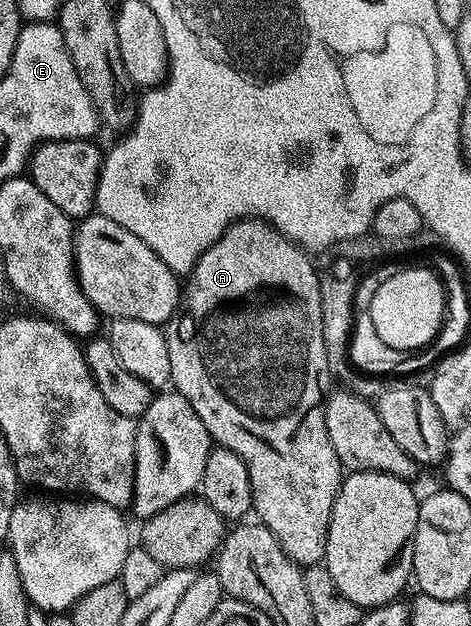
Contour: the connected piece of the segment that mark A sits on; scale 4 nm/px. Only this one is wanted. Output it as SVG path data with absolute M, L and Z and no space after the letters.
M257 218L236 220L226 227L224 234L220 234L220 238L212 242L212 246L204 250L202 257L195 262L193 270L181 289L174 317L166 321L164 325L168 342L170 384L173 391L182 395L188 402L188 406L196 410L196 418L204 422L204 430L208 430L211 441L217 447L232 450L244 460L244 466L248 468L248 482L252 484L253 515L276 538L276 542L280 542L284 554L288 554L288 558L292 558L292 562L299 566L323 563L326 555L326 534L330 525L330 514L336 502L336 494L344 479L342 463L340 458L336 458L336 450L332 450L332 442L328 442L328 432L324 426L324 410L328 395L326 380L329 381L331 375L324 350L324 326L320 318L320 275L318 276L313 262L306 256L309 256L307 249L294 244L265 220Z

